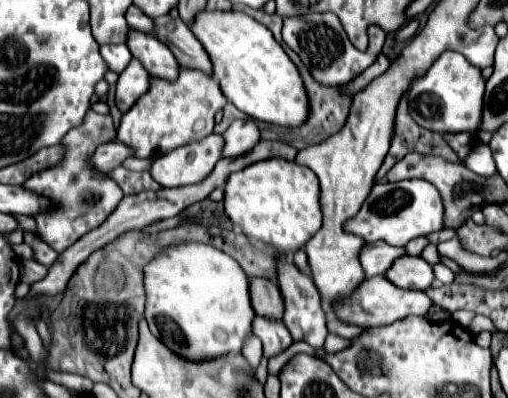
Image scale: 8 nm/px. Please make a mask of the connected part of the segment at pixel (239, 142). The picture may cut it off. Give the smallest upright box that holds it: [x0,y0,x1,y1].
[222,118,260,156]

